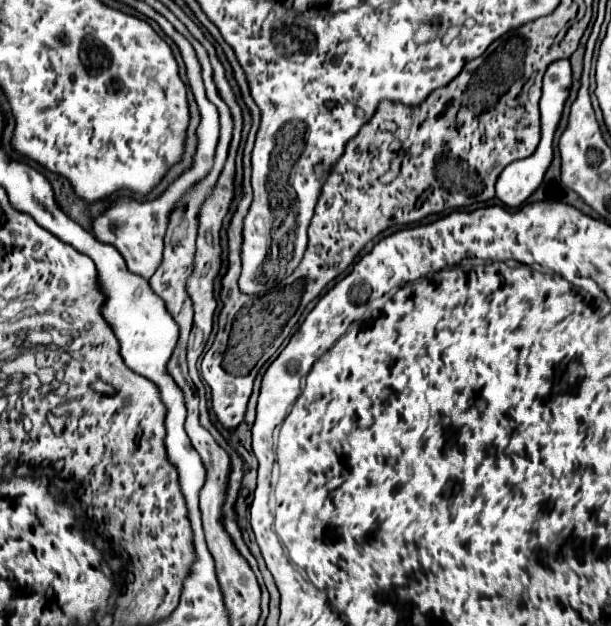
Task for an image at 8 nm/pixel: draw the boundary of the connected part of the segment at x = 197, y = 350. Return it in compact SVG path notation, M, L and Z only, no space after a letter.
M211 46L207 50L207 56L209 56L209 62L213 66L213 80L215 80L215 86L219 90L219 96L223 98L223 102L231 108L231 116L233 116L233 140L231 140L231 146L229 146L229 156L227 156L227 162L225 162L225 168L215 184L215 188L211 190L211 194L205 198L205 202L201 204L201 210L197 214L199 218L199 232L197 232L197 240L195 240L195 270L191 272L191 276L187 278L187 292L191 296L191 302L195 304L195 312L193 312L193 328L191 328L191 336L189 336L189 342L187 342L187 362L189 362L189 376L193 380L193 384L197 386L197 392L199 392L199 400L203 402L205 400L205 388L199 380L199 374L197 374L197 358L199 354L203 352L205 348L205 342L211 334L211 328L213 328L213 314L215 314L215 308L217 308L217 302L213 298L213 278L219 274L219 268L221 268L221 246L219 246L219 230L221 230L221 224L223 224L223 218L229 210L229 204L233 200L233 176L235 176L235 152L237 152L237 146L239 146L239 140L241 140L241 126L243 126L243 116L241 116L241 108L239 104L235 102L235 94L225 78L225 70L221 66L221 62L217 60L217 54L215 54L215 48Z

